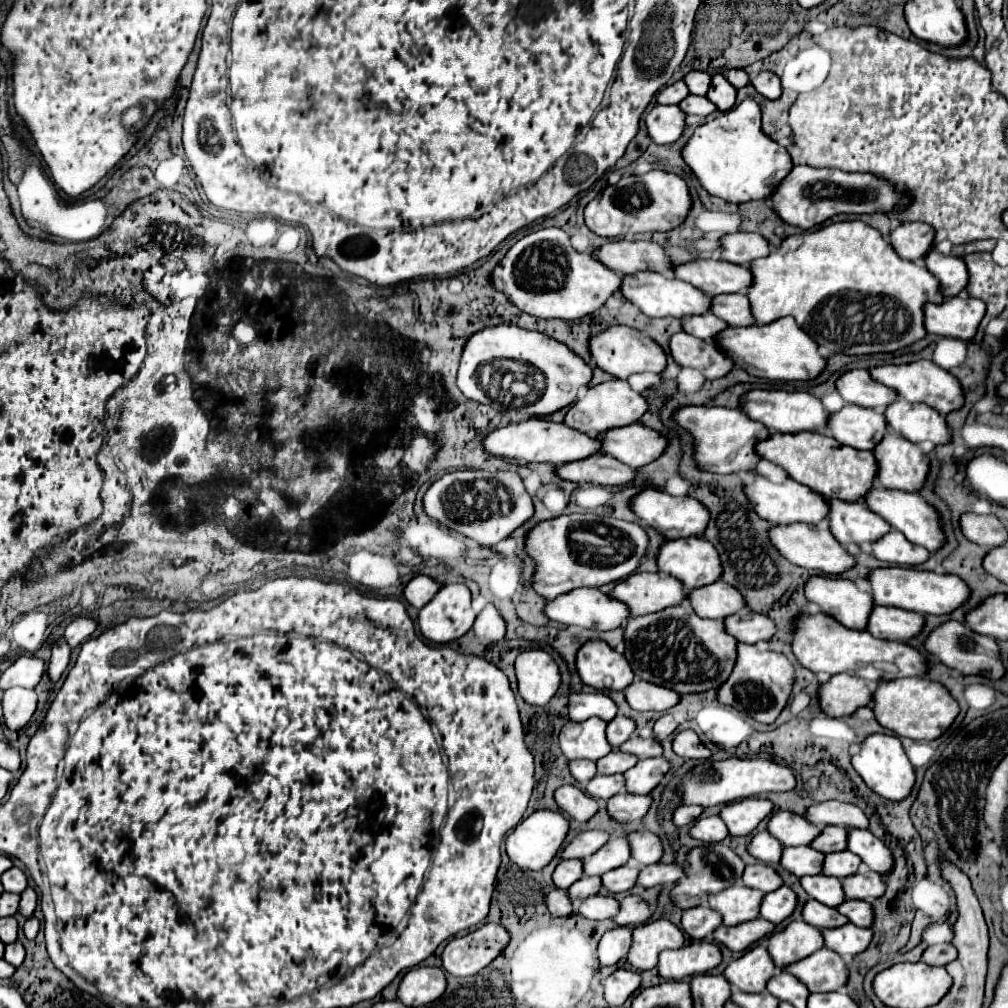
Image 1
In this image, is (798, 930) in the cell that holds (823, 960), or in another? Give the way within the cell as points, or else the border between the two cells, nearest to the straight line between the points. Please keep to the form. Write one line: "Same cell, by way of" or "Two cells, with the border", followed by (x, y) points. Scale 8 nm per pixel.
Two cells, with the border (782, 970), (796, 961), (805, 960), (806, 957), (818, 952), (825, 946)

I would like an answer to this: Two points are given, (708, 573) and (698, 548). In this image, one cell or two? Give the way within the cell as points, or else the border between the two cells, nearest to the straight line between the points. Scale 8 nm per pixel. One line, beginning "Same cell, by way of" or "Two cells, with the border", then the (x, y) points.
Same cell, by way of (700, 563)

